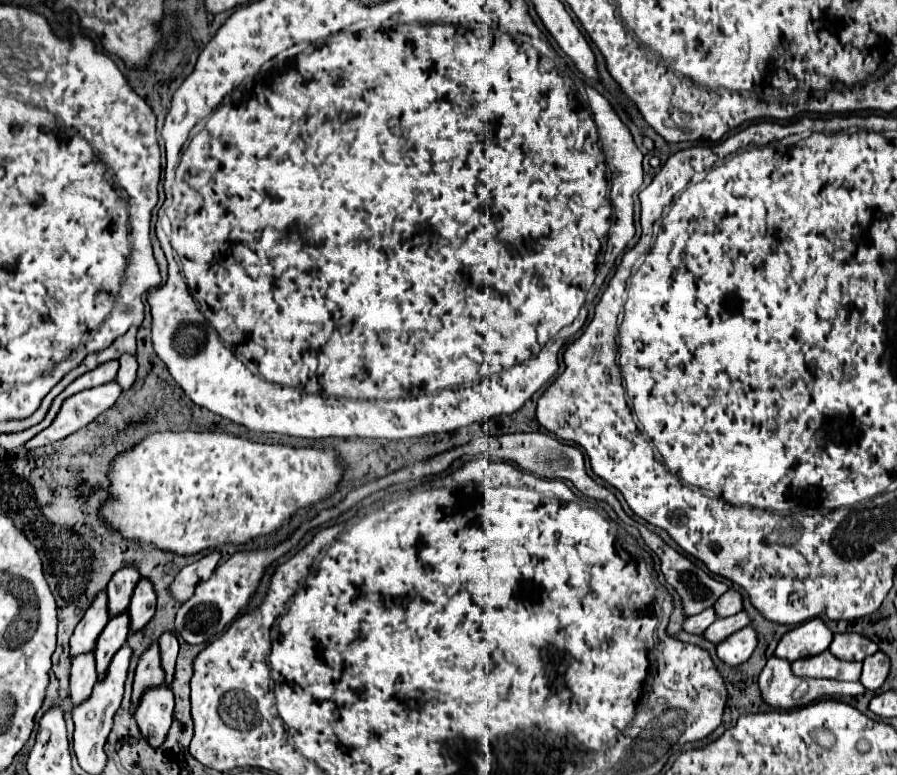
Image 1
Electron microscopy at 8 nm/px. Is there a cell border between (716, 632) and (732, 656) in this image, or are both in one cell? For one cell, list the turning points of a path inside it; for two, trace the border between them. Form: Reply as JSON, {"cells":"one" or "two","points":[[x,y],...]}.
{"cells":"two","points":[[717,645],[733,635],[733,633],[739,632],[743,627],[748,627],[751,624]]}

